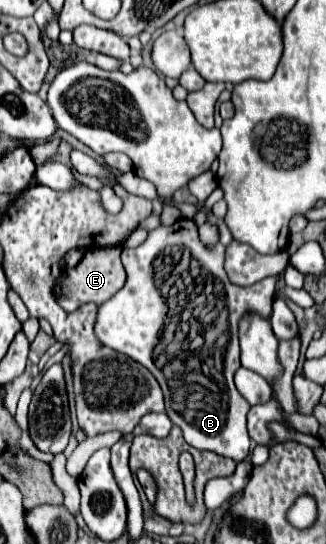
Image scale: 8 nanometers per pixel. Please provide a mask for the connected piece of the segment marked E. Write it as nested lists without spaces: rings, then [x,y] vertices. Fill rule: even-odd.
[[[114,245],[114,247],[92,247],[92,249],[88,249],[84,259],[74,269],[68,269],[64,273],[64,277],[60,279],[60,283],[56,285],[56,301],[58,301],[58,305],[66,313],[72,313],[84,303],[102,305],[116,291],[120,291],[124,281],[126,281],[126,273],[124,273],[124,267],[122,267],[122,261],[120,261],[120,253],[122,253],[120,245],[118,247]]]

